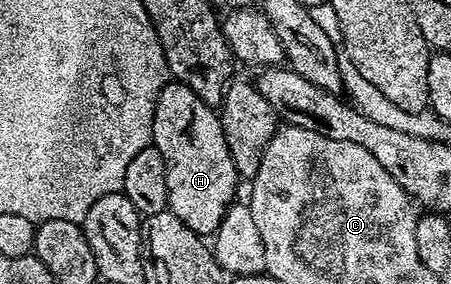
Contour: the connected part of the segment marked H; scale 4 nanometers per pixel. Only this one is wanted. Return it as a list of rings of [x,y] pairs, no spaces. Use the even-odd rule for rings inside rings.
[[[177,82],[165,84],[154,106],[152,144],[158,154],[162,154],[162,162],[166,162],[167,211],[182,218],[182,222],[186,222],[186,226],[190,226],[190,230],[197,232],[201,238],[211,237],[218,230],[229,206],[237,199],[238,183],[236,167],[230,158],[226,138],[222,134],[217,109],[207,105],[189,86]]]

